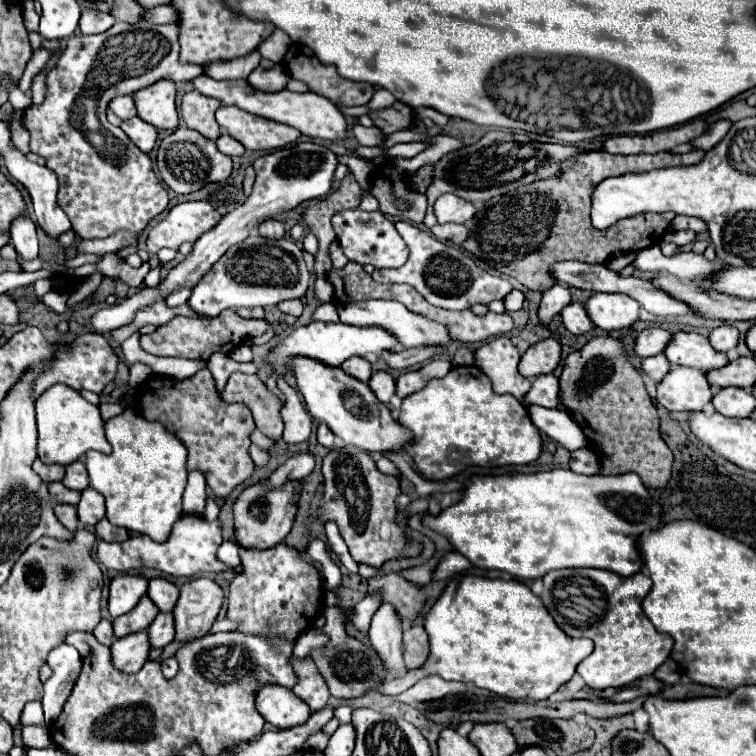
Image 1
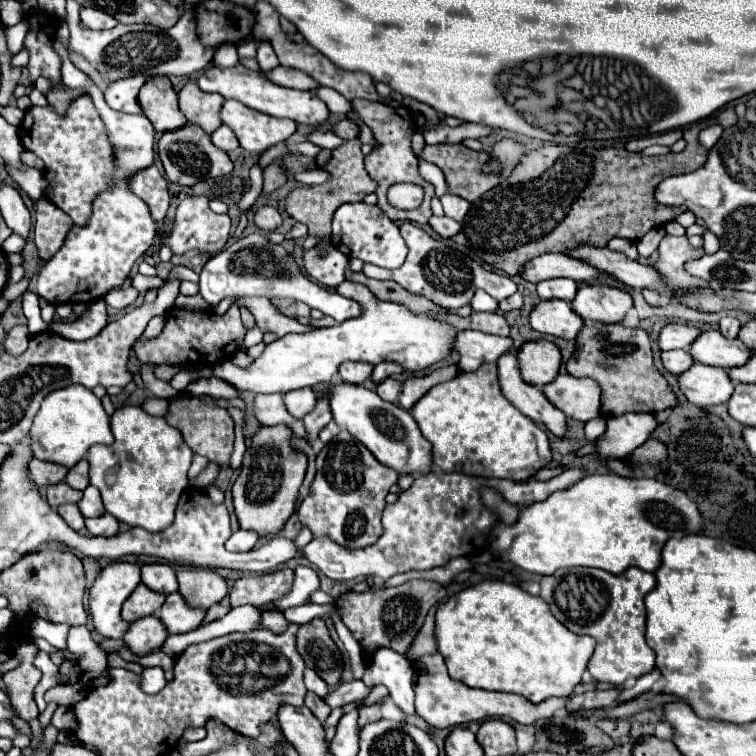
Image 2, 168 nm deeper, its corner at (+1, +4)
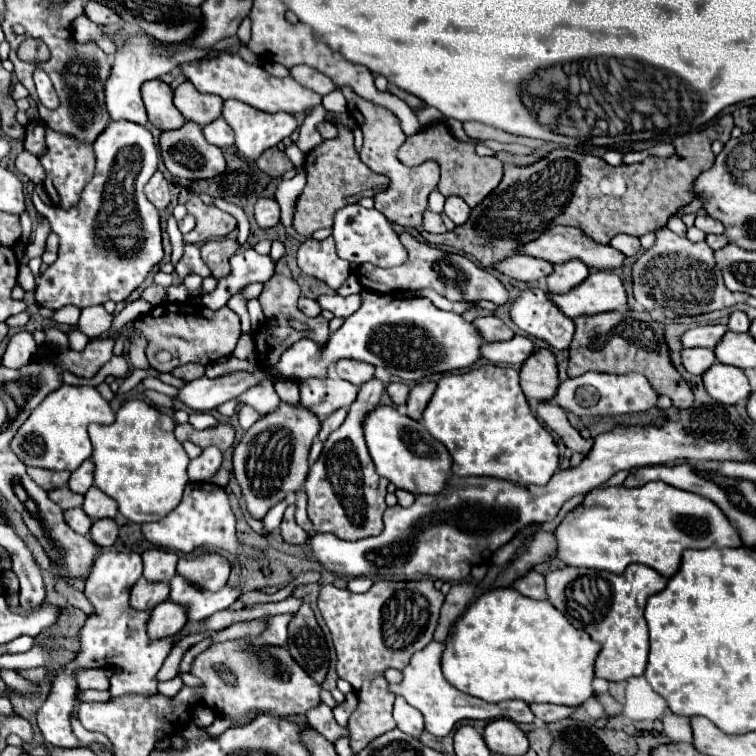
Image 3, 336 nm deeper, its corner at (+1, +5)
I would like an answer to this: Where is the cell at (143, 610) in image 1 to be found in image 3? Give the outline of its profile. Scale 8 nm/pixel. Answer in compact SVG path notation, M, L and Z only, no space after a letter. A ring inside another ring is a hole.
M139 578L131 590L131 608L135 610L153 610L157 604L169 598L169 584L167 582L149 582Z

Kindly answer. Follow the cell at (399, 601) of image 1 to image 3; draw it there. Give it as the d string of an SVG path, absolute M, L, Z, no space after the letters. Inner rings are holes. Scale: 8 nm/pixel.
M429 578L415 582L379 580L365 594L339 590L333 584L321 588L317 604L333 636L337 650L337 674L353 686L359 698L359 706L347 724L355 754L373 738L395 728L395 720L391 716L395 694L387 690L389 684L383 678L383 670L407 666L411 656L433 640L433 630L437 626L443 600L445 596Z

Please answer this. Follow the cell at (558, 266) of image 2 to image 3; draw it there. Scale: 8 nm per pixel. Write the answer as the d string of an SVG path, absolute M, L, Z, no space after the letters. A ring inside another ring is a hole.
M513 256L513 258L507 258L503 262L499 262L495 266L499 272L519 280L519 282L537 282L541 278L547 278L553 270L553 264L551 262L543 262L539 258L531 258L531 256Z

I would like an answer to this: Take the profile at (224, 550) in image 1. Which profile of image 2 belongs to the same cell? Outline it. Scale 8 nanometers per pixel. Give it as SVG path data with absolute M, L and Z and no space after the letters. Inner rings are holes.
M239 529L239 531L233 533L231 539L227 541L227 549L229 549L229 551L247 551L247 549L253 549L253 547L255 547L257 539L259 539L257 533Z

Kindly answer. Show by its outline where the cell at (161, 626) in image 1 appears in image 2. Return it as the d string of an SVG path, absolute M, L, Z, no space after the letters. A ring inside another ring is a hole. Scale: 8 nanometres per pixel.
M175 591L167 595L167 601L159 609L157 617L163 621L169 633L189 633L201 625L205 613L207 611L203 607L189 607L185 599Z

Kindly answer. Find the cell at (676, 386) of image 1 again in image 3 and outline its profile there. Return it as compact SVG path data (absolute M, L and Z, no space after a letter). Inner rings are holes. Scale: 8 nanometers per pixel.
M717 362L707 372L703 372L701 378L707 394L719 404L737 404L751 394L749 380L737 366Z

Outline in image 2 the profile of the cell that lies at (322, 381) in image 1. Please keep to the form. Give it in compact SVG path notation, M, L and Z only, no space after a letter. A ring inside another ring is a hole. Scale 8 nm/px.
M335 383L331 393L331 411L333 421L347 429L355 439L359 439L373 455L383 463L385 467L391 467L399 475L427 475L431 471L431 443L419 435L419 427L411 413L401 409L395 403L383 401L373 389L365 389L361 385L349 385L349 383Z

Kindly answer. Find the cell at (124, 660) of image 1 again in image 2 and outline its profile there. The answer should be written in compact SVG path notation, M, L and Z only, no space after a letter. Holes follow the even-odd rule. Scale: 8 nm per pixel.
M151 615L151 617L135 621L129 627L129 631L123 637L123 641L129 645L129 649L133 653L147 653L151 649L159 649L165 643L167 637L169 637L169 633L163 627L161 619Z

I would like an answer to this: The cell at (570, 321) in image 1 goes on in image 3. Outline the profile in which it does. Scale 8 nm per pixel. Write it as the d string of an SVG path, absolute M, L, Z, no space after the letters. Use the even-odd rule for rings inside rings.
M541 288L523 290L511 306L511 318L523 332L549 342L557 350L569 348L573 340L573 320L557 310L549 292Z

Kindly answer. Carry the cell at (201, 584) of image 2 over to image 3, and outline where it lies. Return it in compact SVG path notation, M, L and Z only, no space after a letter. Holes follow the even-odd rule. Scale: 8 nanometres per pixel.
M203 554L195 558L181 558L177 564L177 574L183 576L189 584L217 592L227 584L231 566L219 554Z

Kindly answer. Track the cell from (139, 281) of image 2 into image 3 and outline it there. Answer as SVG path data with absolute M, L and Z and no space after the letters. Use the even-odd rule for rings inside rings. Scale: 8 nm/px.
M171 284L169 288L167 288L167 300L171 300L171 302L183 302L183 300L187 300L187 290L185 290L185 286L183 284Z

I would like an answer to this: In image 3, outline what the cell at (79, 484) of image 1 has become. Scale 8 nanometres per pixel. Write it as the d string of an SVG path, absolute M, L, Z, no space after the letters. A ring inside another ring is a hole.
M85 460L77 470L71 472L69 488L73 492L77 492L77 494L85 494L91 488L91 484L93 484L93 470L95 470L93 462L91 460Z

